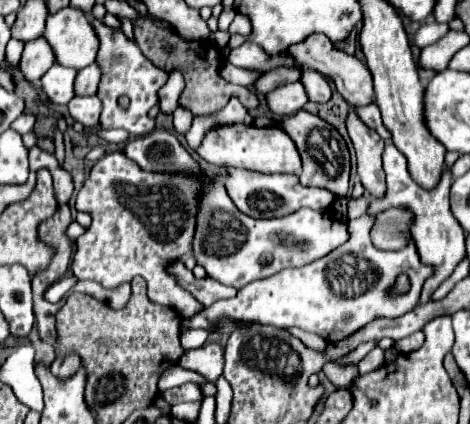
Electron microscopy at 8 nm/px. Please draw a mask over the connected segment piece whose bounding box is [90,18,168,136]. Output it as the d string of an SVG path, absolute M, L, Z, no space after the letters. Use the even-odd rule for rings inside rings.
M90 18L92 28L100 40L100 48L96 54L96 64L102 70L100 86L98 86L98 98L104 104L104 110L100 114L100 126L104 130L110 128L124 128L132 136L146 136L154 130L154 120L148 118L148 110L152 106L158 106L158 90L166 84L168 74L160 68L156 68L138 48L136 40L128 38L122 28L110 28L98 18ZM126 94L130 98L128 110L122 110L118 106L118 96Z

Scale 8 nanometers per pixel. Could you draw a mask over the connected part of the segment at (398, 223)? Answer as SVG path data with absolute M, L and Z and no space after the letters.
M396 206L382 210L374 216L374 226L370 230L372 244L378 250L402 250L410 240L410 226L412 226L412 212Z

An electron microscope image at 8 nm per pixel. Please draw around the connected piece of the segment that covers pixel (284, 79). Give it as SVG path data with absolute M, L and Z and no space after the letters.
M276 68L276 70L270 70L270 72L262 74L254 82L254 88L256 88L256 92L266 94L272 88L278 88L278 86L284 86L284 84L290 84L290 82L296 82L298 78L300 78L300 72L294 70L294 68Z

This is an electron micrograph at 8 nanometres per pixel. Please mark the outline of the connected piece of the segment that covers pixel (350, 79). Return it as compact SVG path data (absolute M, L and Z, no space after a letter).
M312 34L312 36L304 38L302 42L292 44L288 48L288 52L290 52L290 56L294 60L298 60L300 66L312 68L312 70L320 72L322 76L332 78L332 82L336 84L336 90L342 94L342 98L350 106L368 106L368 104L372 104L372 100L374 100L374 86L372 86L372 74L370 74L370 70L356 56L352 56L352 54L344 52L344 50L338 50L328 40L328 36L324 36L324 34Z

